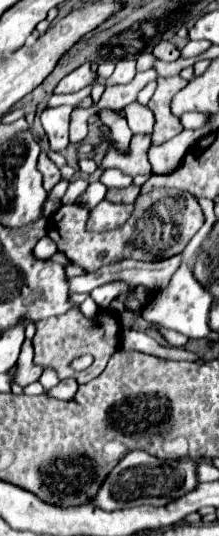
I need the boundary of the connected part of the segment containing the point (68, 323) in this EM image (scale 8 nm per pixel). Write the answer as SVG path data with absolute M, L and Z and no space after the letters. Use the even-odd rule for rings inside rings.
M72 309L64 315L58 315L58 317L50 317L50 319L42 319L36 323L36 335L32 339L32 345L34 345L34 363L46 367L54 367L58 371L58 377L60 379L68 379L68 377L74 377L80 385L82 383L88 383L92 381L94 377L98 377L108 359L114 355L114 351L120 347L120 327L114 319L114 315L110 311L102 311L98 313L94 319L86 319L80 309ZM90 353L94 357L94 363L84 369L84 371L74 371L70 367L70 363L82 355Z

